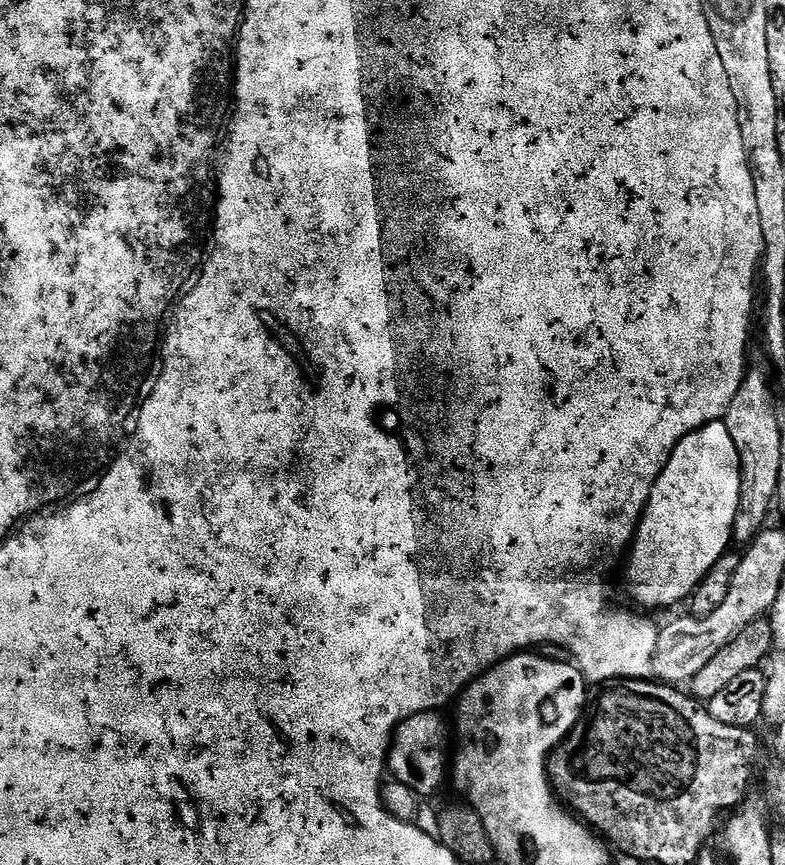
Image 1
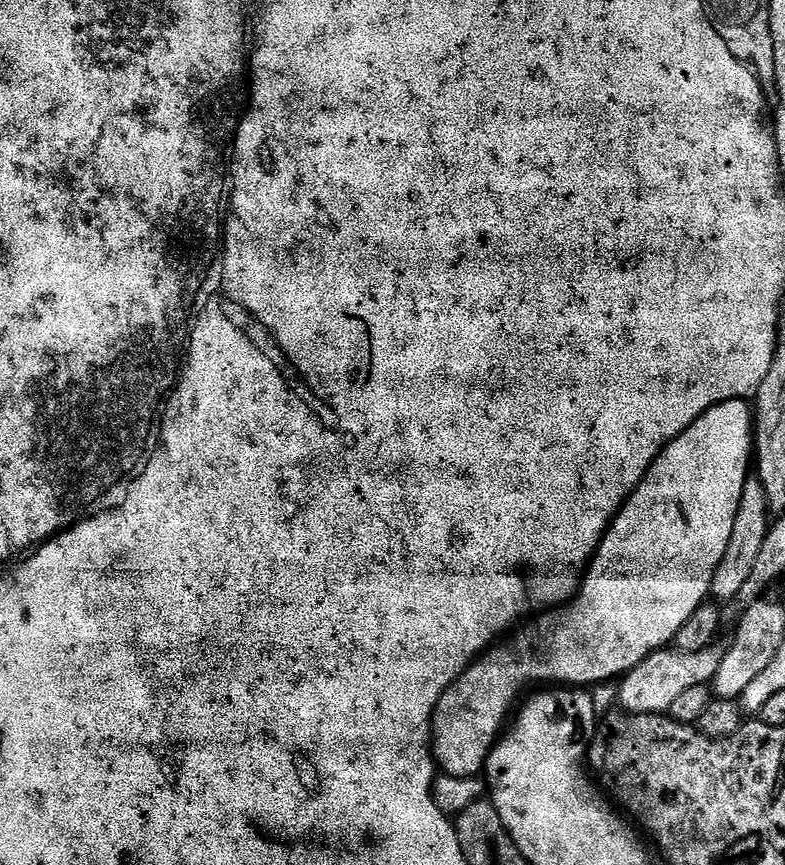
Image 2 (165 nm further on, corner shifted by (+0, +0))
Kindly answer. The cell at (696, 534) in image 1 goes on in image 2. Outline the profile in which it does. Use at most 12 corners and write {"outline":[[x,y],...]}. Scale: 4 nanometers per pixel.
{"outline":[[748,400],[660,451],[571,601],[442,694],[479,777],[536,686],[604,686],[709,599],[753,460]]}

